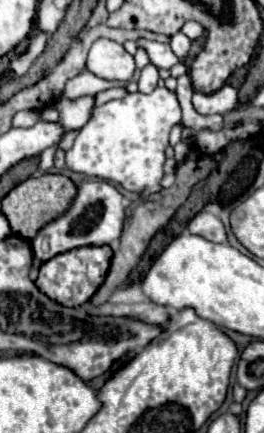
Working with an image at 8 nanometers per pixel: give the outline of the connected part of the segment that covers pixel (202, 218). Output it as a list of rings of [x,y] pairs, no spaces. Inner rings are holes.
[[[208,211],[198,213],[186,227],[192,235],[200,235],[212,243],[226,243],[226,227],[224,223]]]

